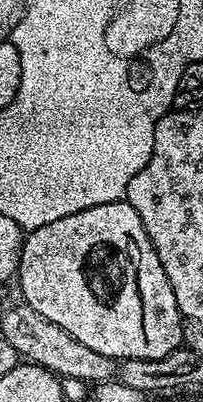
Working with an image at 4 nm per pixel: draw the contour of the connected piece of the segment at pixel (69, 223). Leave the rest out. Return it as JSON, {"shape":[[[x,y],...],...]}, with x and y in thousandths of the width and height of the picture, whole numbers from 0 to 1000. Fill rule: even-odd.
{"shape":[[[621,495],[463,510],[419,525],[379,525],[360,535],[320,535],[261,555],[222,555],[222,565],[182,565],[148,572],[113,602],[113,632],[94,637],[89,699],[94,719],[113,726],[108,746],[143,764],[163,764],[163,774],[182,774],[182,784],[222,784],[222,794],[241,794],[241,803],[281,803],[281,813],[340,823],[340,833],[360,833],[360,843],[379,843],[379,853],[419,853],[419,863],[438,863],[453,873],[498,873],[498,883],[522,888],[773,896],[833,883],[857,868],[906,856],[901,811],[911,799],[872,764],[872,744],[852,734],[852,714],[833,714],[833,694],[813,684],[813,664],[793,664],[793,644],[773,644],[773,624],[695,555],[695,535],[675,535],[675,525],[655,525],[655,515]]]}

